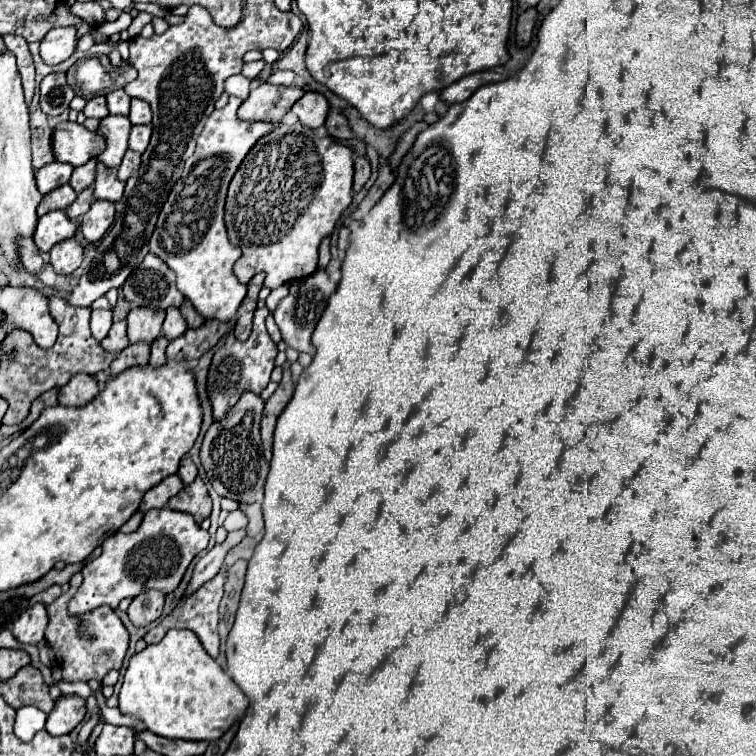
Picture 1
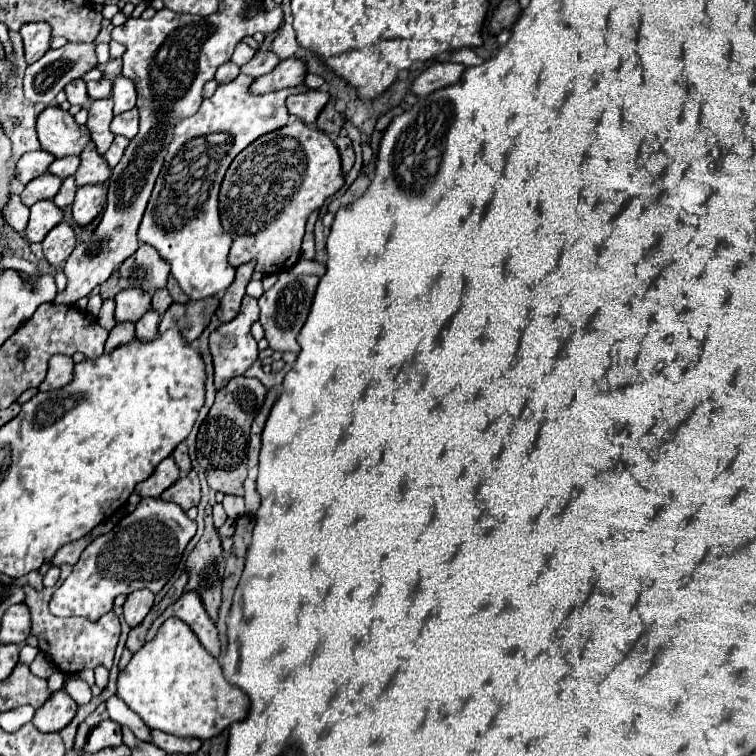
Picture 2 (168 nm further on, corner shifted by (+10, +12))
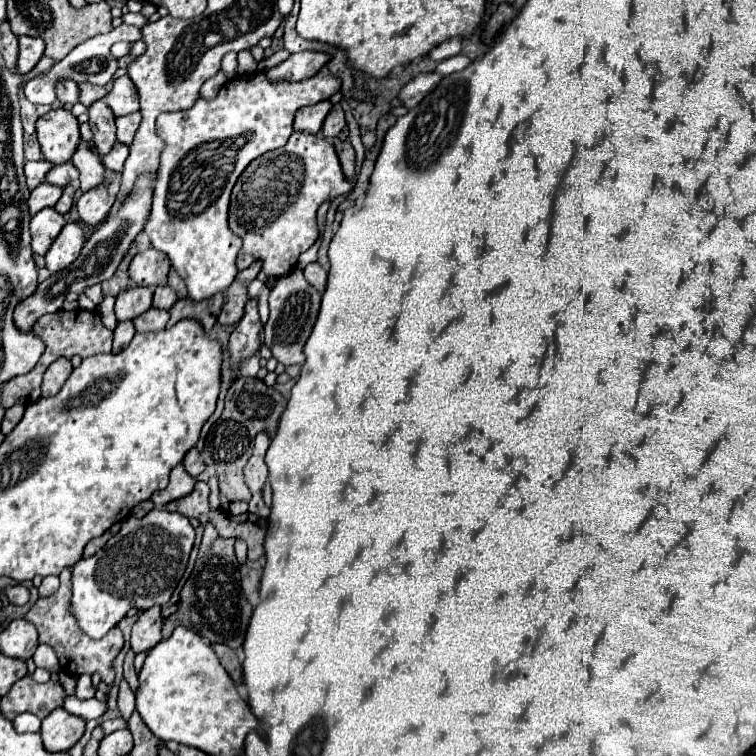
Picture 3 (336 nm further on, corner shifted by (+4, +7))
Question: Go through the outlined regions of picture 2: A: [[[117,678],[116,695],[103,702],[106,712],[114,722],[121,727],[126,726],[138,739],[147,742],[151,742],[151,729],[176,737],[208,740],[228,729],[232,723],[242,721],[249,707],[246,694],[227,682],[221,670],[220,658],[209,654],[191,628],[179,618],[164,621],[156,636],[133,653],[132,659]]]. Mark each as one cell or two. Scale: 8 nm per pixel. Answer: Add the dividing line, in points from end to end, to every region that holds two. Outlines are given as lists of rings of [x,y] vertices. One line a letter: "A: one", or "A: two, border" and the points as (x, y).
A: two, border (115, 696), (117, 695), (151, 728)

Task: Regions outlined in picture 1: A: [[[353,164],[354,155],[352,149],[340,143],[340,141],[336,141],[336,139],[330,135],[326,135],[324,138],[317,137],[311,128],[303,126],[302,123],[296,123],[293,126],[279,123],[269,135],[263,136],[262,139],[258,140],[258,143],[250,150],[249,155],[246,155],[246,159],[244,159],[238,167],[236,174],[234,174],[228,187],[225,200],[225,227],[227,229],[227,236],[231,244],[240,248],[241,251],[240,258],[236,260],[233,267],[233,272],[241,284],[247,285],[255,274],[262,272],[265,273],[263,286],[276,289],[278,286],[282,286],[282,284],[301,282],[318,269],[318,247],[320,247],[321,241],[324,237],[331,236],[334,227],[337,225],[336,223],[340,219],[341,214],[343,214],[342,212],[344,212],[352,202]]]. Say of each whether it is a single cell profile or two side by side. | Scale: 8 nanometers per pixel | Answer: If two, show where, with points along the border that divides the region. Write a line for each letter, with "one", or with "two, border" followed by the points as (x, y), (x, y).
A: one

